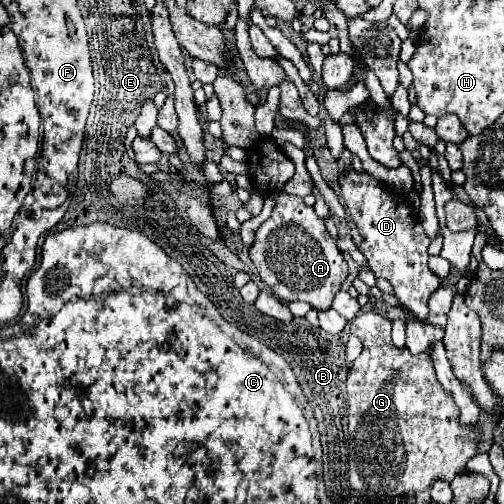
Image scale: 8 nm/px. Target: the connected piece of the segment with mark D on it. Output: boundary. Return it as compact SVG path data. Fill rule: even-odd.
M354 169L346 177L340 177L340 189L348 215L362 235L358 249L368 259L370 269L378 279L392 283L394 295L404 305L404 309L408 309L418 321L424 321L430 313L428 299L440 287L440 279L428 269L430 239L416 215L410 215L404 195L390 191L372 175L358 173Z

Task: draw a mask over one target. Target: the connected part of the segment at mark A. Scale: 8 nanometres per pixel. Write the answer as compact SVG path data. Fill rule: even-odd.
M288 193L276 195L276 207L270 219L266 219L256 231L250 259L276 297L284 301L306 301L316 311L330 309L334 295L348 277L346 261L336 247L336 241L328 235L322 219L312 207L304 205L302 197Z

